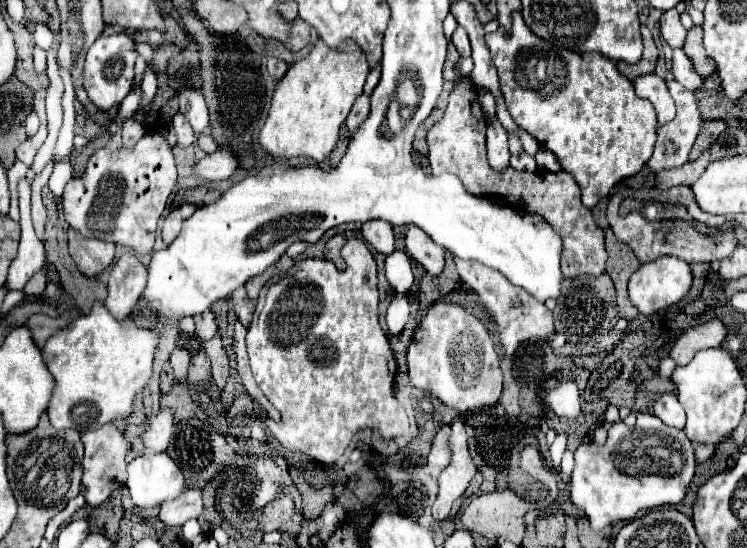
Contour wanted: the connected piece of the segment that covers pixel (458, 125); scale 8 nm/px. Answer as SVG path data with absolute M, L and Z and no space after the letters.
M468 76L460 84L454 86L454 90L450 94L450 100L448 100L448 106L444 110L444 116L428 132L428 160L430 168L432 168L432 174L436 174L436 176L442 174L442 172L456 174L466 184L466 190L474 192L476 196L488 196L488 198L510 198L510 196L514 196L512 202L516 202L520 210L540 214L542 218L546 218L546 222L562 238L562 274L564 274L564 278L576 278L580 274L598 276L598 274L604 272L604 264L606 264L604 232L602 232L602 228L596 226L596 222L592 218L592 212L582 206L580 188L578 188L578 184L576 184L576 180L570 172L566 172L566 170L560 170L560 172L546 172L546 170L525 172L512 167L506 168L504 172L496 172L494 168L490 168L490 164L486 162L486 118L484 118L484 112L480 108L480 102L478 102L478 92L470 84Z

